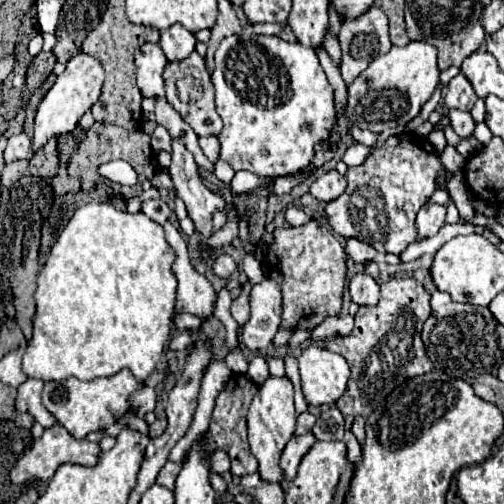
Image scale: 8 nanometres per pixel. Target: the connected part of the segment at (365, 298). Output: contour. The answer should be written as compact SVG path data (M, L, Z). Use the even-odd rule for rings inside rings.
M362 273L350 281L350 295L356 305L372 307L380 299L380 285L370 275Z

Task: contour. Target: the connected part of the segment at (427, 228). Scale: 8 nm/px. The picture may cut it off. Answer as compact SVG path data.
M426 203L418 215L416 215L416 229L418 229L418 237L426 239L438 233L438 229L444 225L446 219L446 207L444 205L436 205L436 203Z

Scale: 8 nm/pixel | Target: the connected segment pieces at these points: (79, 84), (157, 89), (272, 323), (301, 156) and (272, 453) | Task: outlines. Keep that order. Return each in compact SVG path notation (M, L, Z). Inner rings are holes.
M76 53L68 65L66 71L62 75L58 75L56 83L52 85L52 89L46 93L46 97L40 101L38 111L36 111L36 119L34 119L34 139L32 139L32 153L38 153L46 141L54 135L64 135L74 131L74 127L78 125L80 117L100 99L100 89L104 83L104 69L100 65L100 61L96 61L94 57L86 55L86 53Z
M144 43L136 53L136 75L138 87L144 97L164 97L164 81L162 71L166 67L166 57L158 43Z
M264 279L250 291L250 319L240 327L240 341L252 353L264 351L282 319L282 289L276 281Z
M244 31L236 37L226 37L220 47L216 49L216 55L214 55L214 71L210 73L210 79L212 79L212 85L214 85L214 93L216 93L216 111L218 115L222 117L224 121L224 127L222 127L222 133L218 137L220 145L222 145L222 151L220 151L220 157L224 161L228 161L232 165L234 171L240 171L240 169L246 169L246 171L252 171L256 175L268 175L268 177L282 177L282 175L290 175L294 171L300 171L302 167L306 167L312 157L314 157L314 147L318 143L322 143L332 125L334 125L334 91L332 91L332 85L328 83L320 63L318 63L318 57L316 57L316 51L314 49L308 49L308 47L302 47L300 43L288 43L276 35L272 37L266 37L266 35L256 35L252 31Z
M268 377L266 383L258 389L250 411L248 411L248 445L252 455L258 459L258 473L268 483L282 483L284 473L280 469L280 453L284 451L288 439L294 435L296 411L292 397L292 383L288 377Z

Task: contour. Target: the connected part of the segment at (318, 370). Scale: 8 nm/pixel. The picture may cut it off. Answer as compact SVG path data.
M310 345L302 351L298 363L308 405L334 405L346 393L350 369L342 355Z

